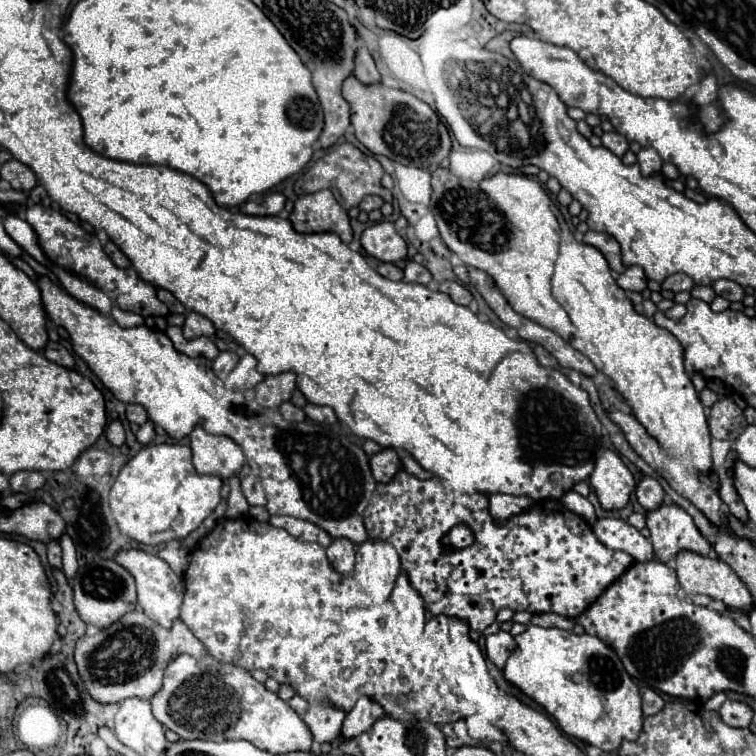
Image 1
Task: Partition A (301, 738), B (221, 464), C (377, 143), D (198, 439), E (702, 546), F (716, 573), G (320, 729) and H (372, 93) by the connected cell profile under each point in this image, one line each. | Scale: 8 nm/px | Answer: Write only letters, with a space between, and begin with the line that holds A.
A
B D
C H
E
F
G

